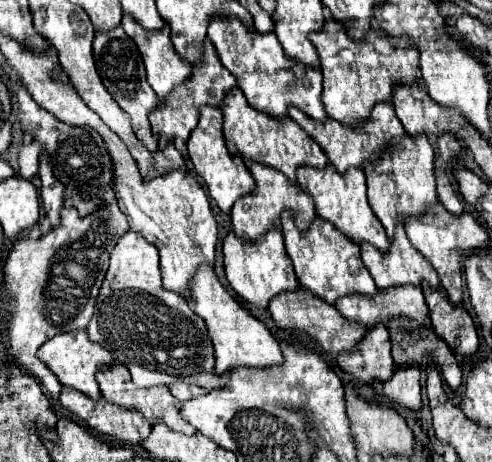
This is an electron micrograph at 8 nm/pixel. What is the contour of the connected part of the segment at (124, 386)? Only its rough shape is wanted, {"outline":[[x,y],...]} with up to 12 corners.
{"outline":[[122,364],[96,372],[102,396],[196,434],[168,386],[138,388]]}

